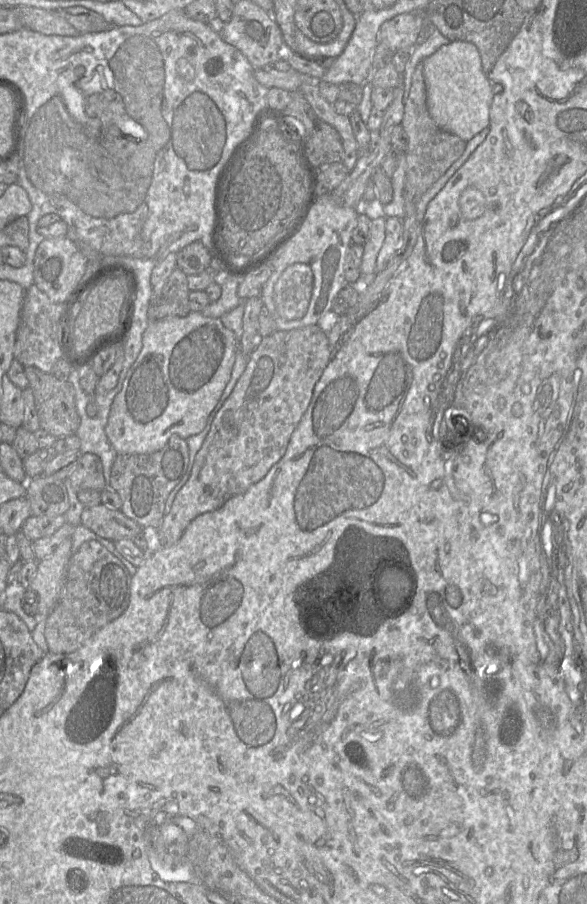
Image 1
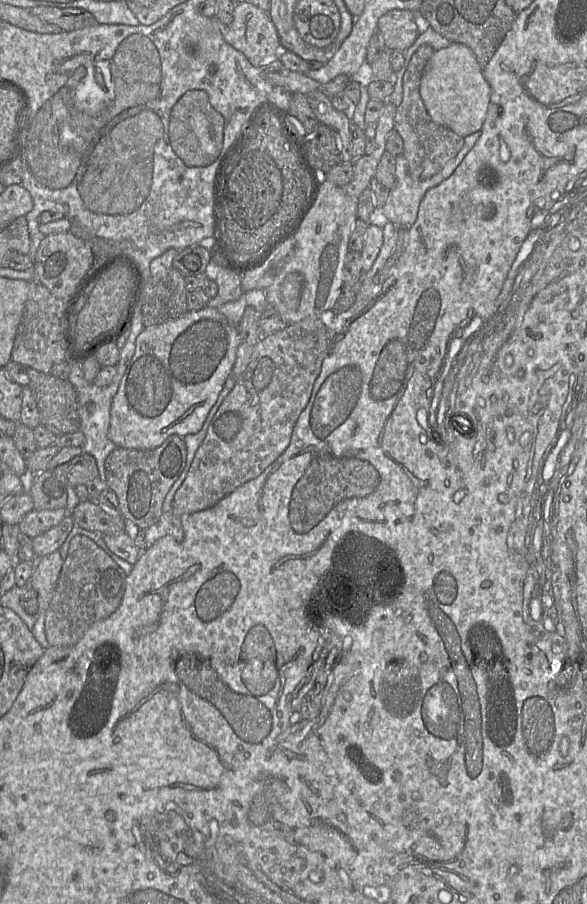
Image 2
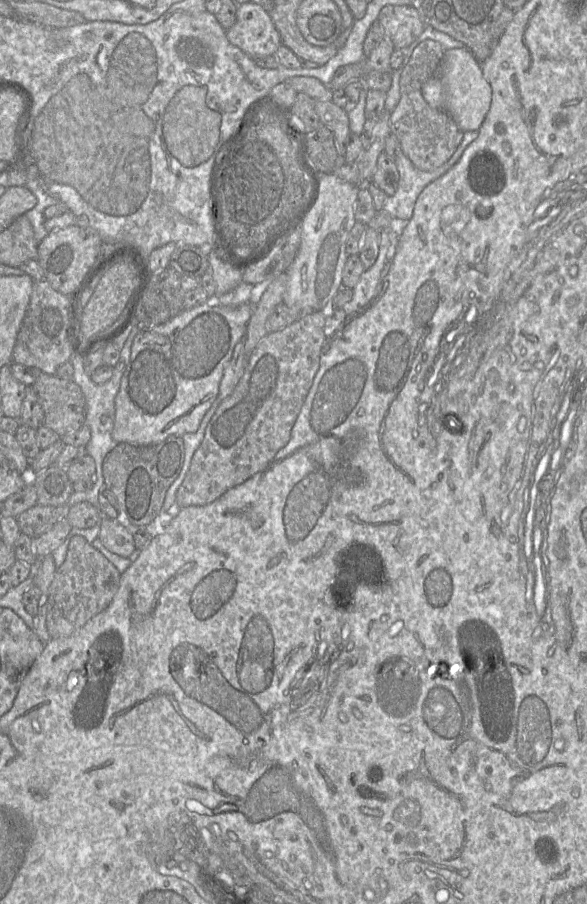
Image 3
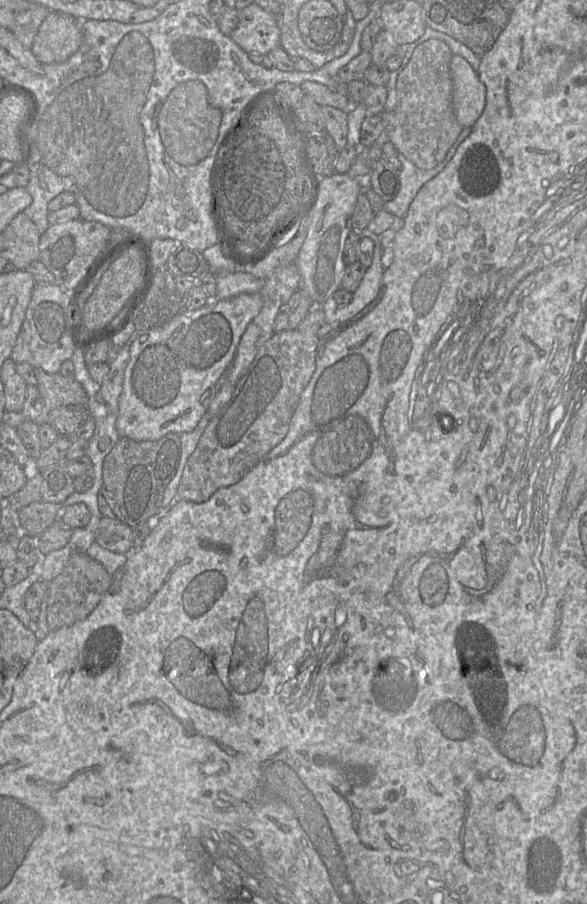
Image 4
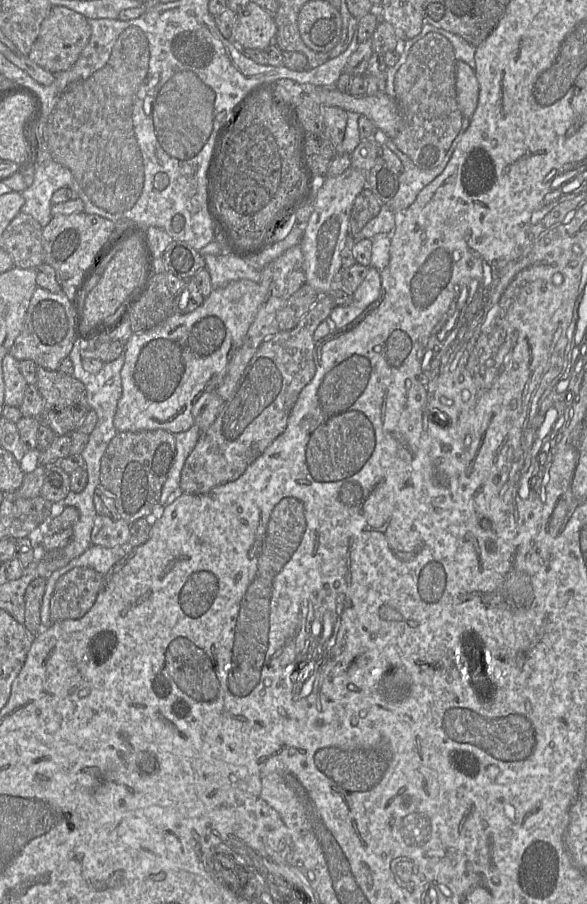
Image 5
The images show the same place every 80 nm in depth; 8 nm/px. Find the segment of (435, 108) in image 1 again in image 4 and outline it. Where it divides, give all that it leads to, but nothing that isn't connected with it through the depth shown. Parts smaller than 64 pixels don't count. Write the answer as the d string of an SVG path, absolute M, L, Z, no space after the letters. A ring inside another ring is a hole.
M459 55L450 61L452 78L452 104L458 123L472 128L485 107L485 86L478 73Z

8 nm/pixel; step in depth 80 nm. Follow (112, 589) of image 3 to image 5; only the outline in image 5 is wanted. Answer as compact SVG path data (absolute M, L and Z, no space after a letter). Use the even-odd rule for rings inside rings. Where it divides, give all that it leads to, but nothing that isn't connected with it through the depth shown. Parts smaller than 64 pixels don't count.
M75 567L57 581L50 602L52 622L79 619L93 606L105 576L93 568Z

